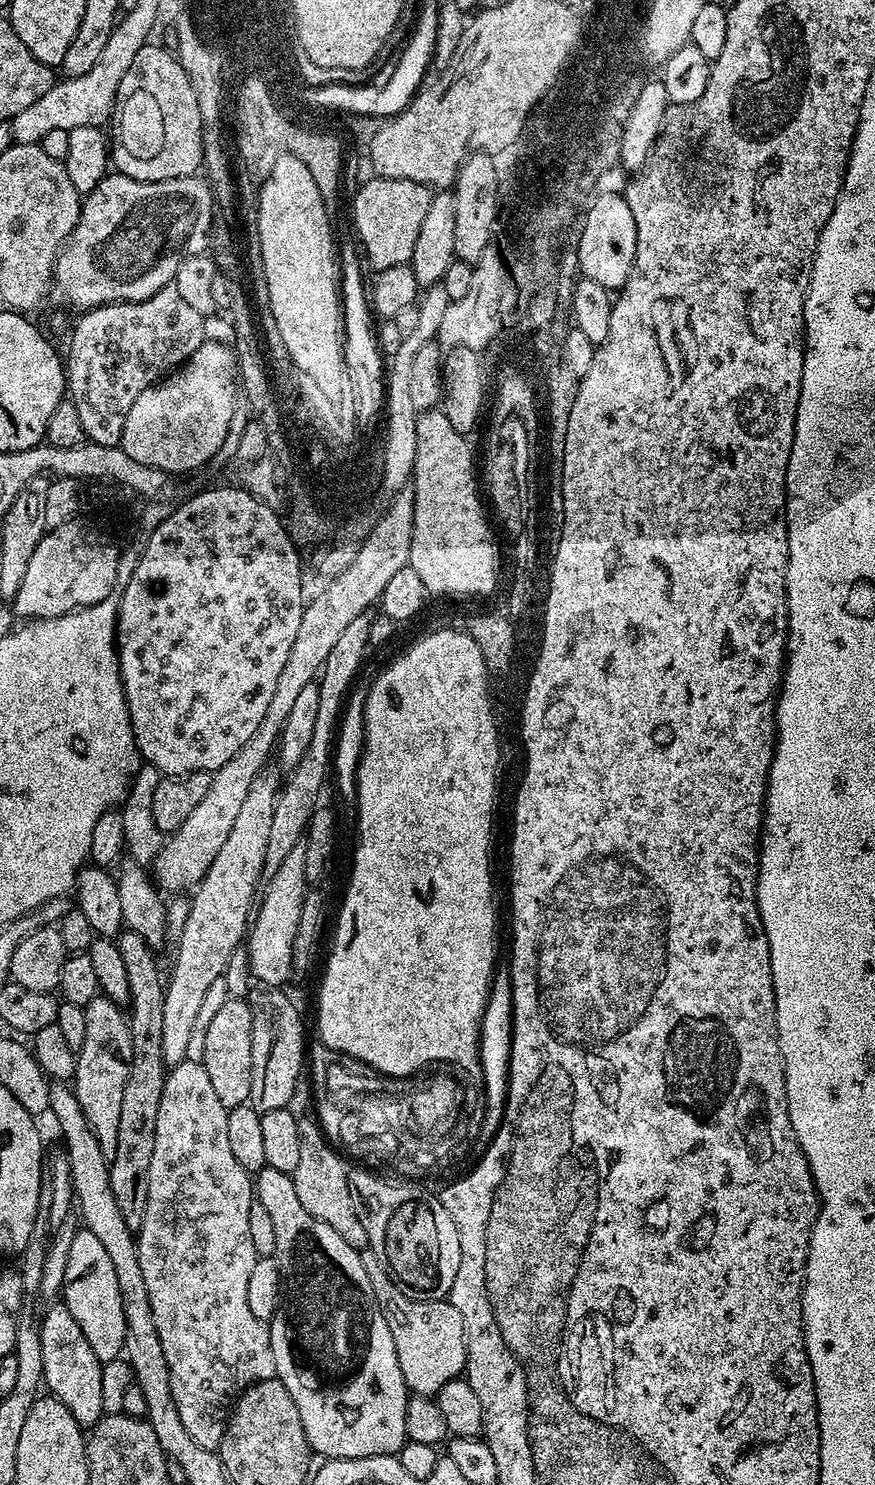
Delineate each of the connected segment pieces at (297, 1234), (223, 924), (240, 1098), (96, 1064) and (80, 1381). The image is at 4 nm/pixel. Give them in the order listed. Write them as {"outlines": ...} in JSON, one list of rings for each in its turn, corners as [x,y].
{"outlines":[[[[265,1167],[258,1173],[254,1180],[254,1196],[270,1214],[274,1222],[274,1242],[276,1243],[276,1261],[280,1263],[280,1282],[282,1291],[280,1305],[276,1315],[270,1321],[270,1342],[274,1346],[274,1366],[276,1367],[275,1379],[290,1390],[290,1398],[294,1398],[294,1406],[298,1406],[298,1414],[302,1418],[302,1430],[306,1430],[308,1446],[312,1452],[327,1456],[329,1460],[357,1460],[371,1456],[396,1456],[400,1448],[408,1440],[406,1434],[406,1406],[408,1405],[409,1390],[402,1378],[402,1366],[398,1366],[398,1350],[394,1350],[394,1338],[390,1338],[390,1326],[386,1326],[386,1318],[382,1318],[380,1307],[376,1305],[376,1296],[370,1290],[370,1277],[362,1267],[361,1249],[350,1246],[346,1238],[326,1226],[314,1214],[310,1214],[302,1207],[298,1193],[294,1191],[294,1182],[289,1173]]],[[[263,768],[258,778],[254,778],[242,811],[238,818],[234,818],[234,827],[226,842],[222,842],[222,850],[218,850],[214,862],[210,862],[210,870],[206,870],[203,880],[191,893],[188,917],[178,934],[180,945],[176,948],[172,977],[167,977],[162,1002],[162,1058],[165,1065],[180,1064],[188,1059],[186,1045],[190,1042],[190,1033],[194,1030],[198,1009],[206,998],[206,990],[223,977],[232,952],[241,947],[249,931],[251,899],[265,875],[264,863],[268,860],[268,847],[274,835],[275,804],[282,787],[282,779],[273,768]]],[[[230,998],[214,1014],[206,1030],[206,1047],[202,1050],[206,1075],[214,1085],[218,1099],[226,1109],[242,1106],[250,1101],[252,1081],[252,1008],[247,999]]],[[[103,994],[94,997],[83,1009],[86,1038],[82,1038],[82,1046],[76,1053],[74,1091],[82,1114],[86,1114],[86,1122],[90,1122],[94,1130],[94,1138],[98,1138],[98,1146],[102,1146],[102,1154],[111,1162],[114,1150],[118,1150],[122,1093],[126,1090],[126,1078],[130,1078],[130,1026],[125,1009]]],[[[56,1302],[39,1321],[40,1341],[42,1342],[42,1370],[47,1391],[74,1414],[74,1418],[82,1426],[91,1426],[105,1415],[102,1406],[102,1370],[104,1364],[94,1354],[90,1342],[86,1342],[86,1334],[74,1322],[74,1314],[68,1312],[63,1302]]]]}

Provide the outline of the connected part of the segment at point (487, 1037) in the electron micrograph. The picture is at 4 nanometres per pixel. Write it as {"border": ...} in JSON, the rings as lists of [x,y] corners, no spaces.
{"border":[[[507,959],[497,961],[497,970],[493,975],[492,989],[488,994],[487,1005],[480,1019],[481,1068],[484,1078],[485,1108],[482,1126],[471,1147],[471,1155],[479,1158],[492,1144],[504,1117],[505,1102],[508,1099],[509,1058],[512,1052],[512,1016],[513,996],[511,965]]]}

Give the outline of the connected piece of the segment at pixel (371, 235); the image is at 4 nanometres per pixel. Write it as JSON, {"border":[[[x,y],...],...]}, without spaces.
{"border":[[[376,176],[375,178],[371,179],[372,180],[366,181],[365,184],[363,181],[363,183],[357,187],[354,195],[351,197],[350,206],[352,202],[352,220],[354,223],[356,223],[356,230],[354,230],[354,232],[358,237],[359,243],[362,245],[363,255],[366,257],[367,263],[369,260],[369,262],[373,264],[373,269],[375,269],[376,272],[381,272],[387,268],[408,264],[409,261],[411,261],[412,255],[414,254],[414,242],[418,242],[418,230],[422,230],[422,221],[426,219],[426,210],[430,210],[430,202],[432,201],[434,192],[429,185],[419,184],[413,180],[395,180],[394,178],[386,178],[385,176]]]}

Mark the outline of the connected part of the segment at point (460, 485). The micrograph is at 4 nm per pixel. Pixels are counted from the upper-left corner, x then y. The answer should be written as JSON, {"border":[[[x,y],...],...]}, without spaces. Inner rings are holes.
{"border":[[[429,410],[416,418],[416,457],[410,491],[414,526],[410,542],[411,568],[418,570],[425,593],[436,596],[488,596],[496,588],[500,556],[476,493],[469,437],[454,430],[443,410]]]}

